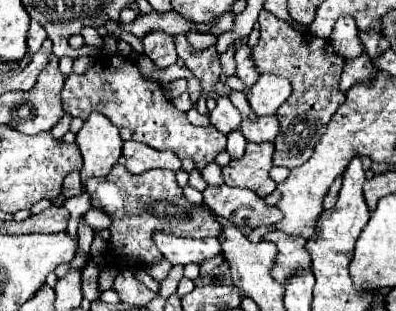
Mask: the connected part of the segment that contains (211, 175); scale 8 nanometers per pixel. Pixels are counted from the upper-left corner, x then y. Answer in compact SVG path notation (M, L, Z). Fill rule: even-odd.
M216 163L210 165L208 169L204 169L202 177L204 177L204 181L206 181L208 185L222 185L222 183L224 183L224 179L222 179L222 171L220 171L220 167L218 167Z

